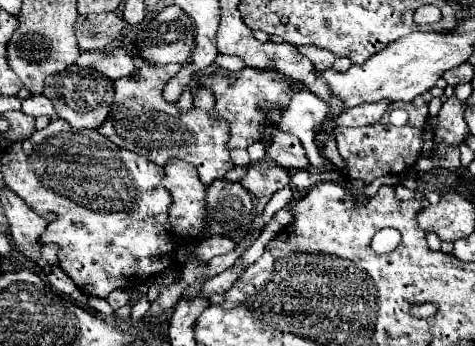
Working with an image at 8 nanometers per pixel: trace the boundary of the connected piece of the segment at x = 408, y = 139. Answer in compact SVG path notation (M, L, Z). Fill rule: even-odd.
M420 96L408 104L396 102L390 104L386 114L370 126L362 128L336 128L336 142L338 142L338 152L346 162L346 176L348 178L360 178L366 182L366 186L380 176L388 176L390 172L406 172L410 166L406 158L418 158L422 154L422 144L424 144L424 124L428 120L428 102ZM394 108L404 108L408 112L408 122L400 128L390 124L390 112Z

